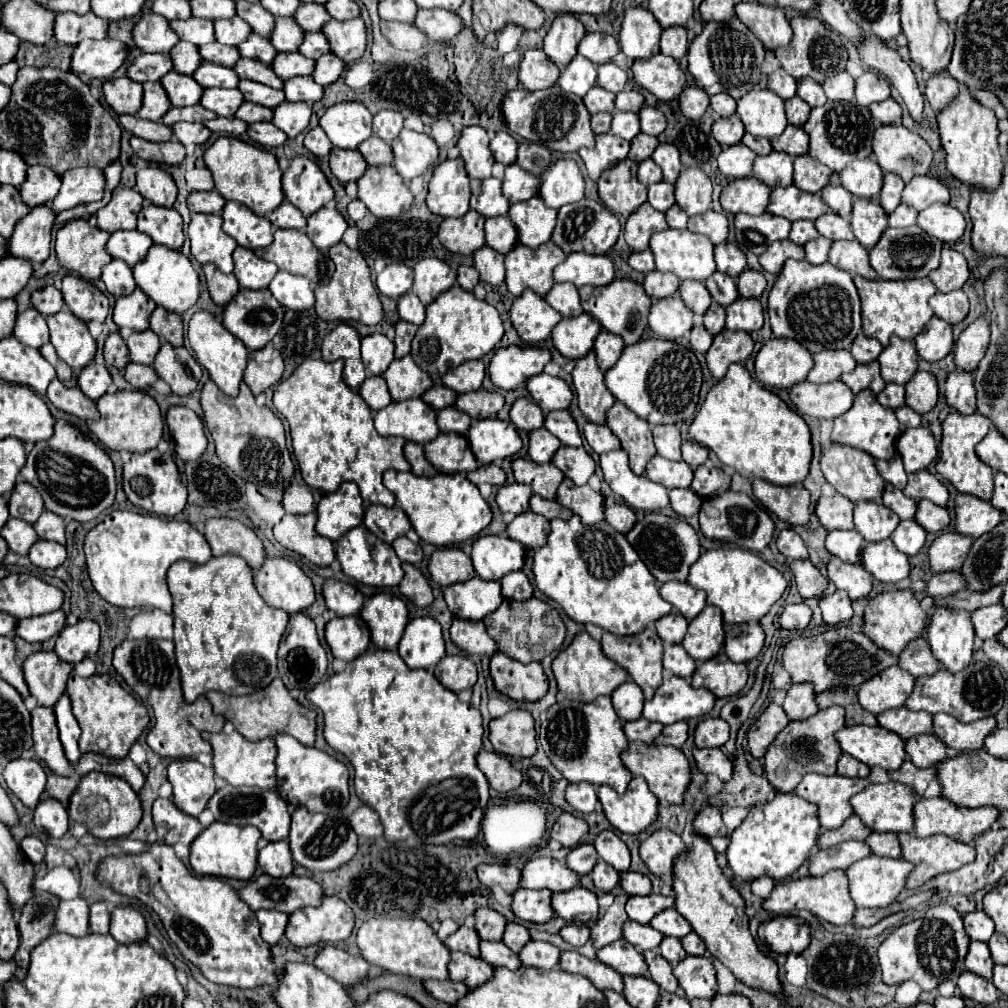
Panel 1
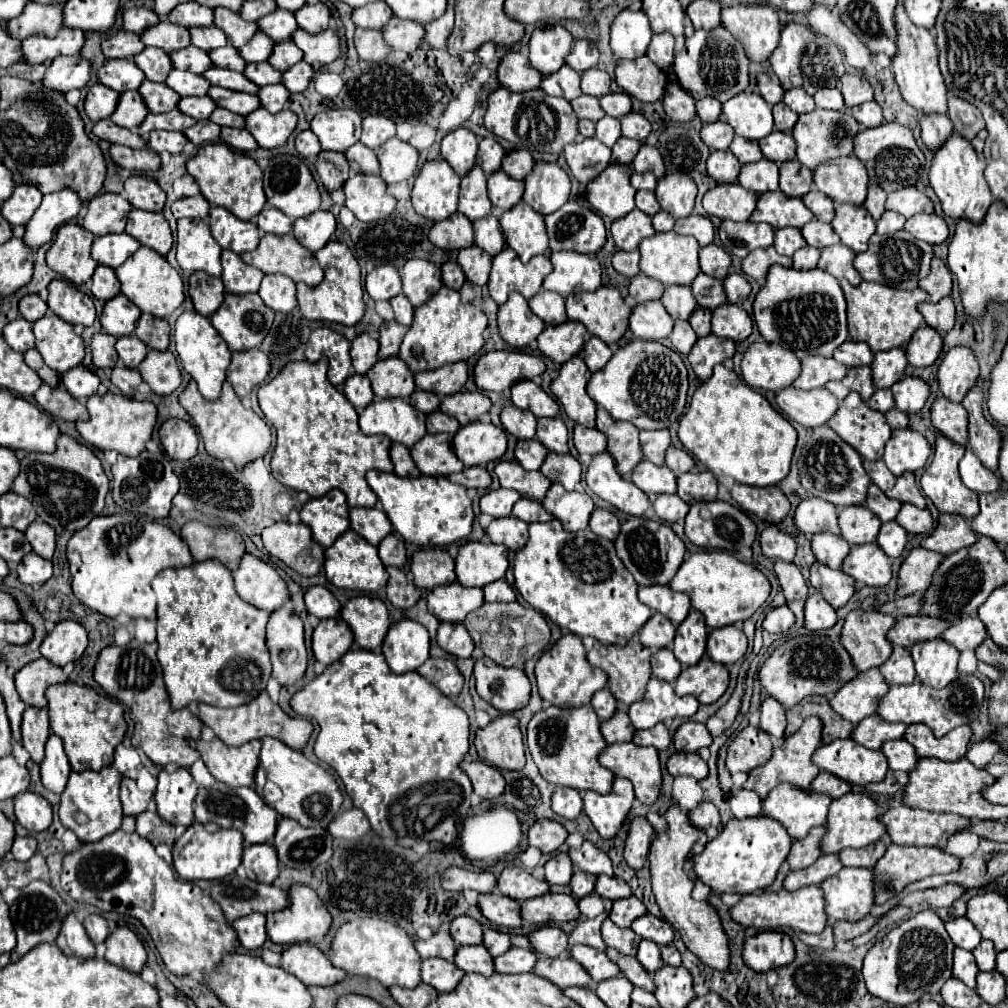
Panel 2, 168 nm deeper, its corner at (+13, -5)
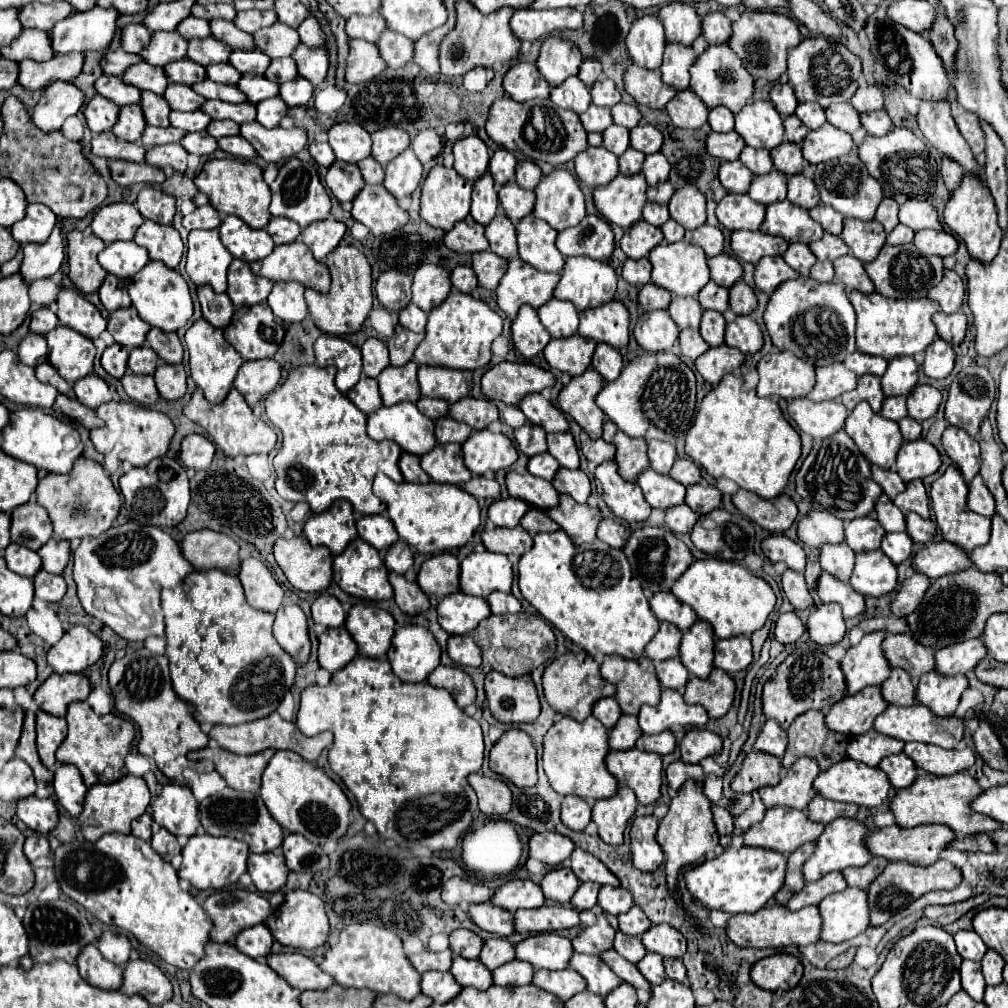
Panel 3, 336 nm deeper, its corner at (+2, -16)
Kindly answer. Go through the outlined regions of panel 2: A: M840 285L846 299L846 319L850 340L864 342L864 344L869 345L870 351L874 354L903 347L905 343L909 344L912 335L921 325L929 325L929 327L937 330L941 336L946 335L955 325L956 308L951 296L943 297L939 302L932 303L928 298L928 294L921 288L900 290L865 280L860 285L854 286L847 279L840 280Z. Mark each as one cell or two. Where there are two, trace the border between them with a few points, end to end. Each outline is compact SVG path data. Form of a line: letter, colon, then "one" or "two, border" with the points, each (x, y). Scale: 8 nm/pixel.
A: two, border (929, 299), (924, 300), (917, 306), (917, 310), (923, 317), (924, 323)

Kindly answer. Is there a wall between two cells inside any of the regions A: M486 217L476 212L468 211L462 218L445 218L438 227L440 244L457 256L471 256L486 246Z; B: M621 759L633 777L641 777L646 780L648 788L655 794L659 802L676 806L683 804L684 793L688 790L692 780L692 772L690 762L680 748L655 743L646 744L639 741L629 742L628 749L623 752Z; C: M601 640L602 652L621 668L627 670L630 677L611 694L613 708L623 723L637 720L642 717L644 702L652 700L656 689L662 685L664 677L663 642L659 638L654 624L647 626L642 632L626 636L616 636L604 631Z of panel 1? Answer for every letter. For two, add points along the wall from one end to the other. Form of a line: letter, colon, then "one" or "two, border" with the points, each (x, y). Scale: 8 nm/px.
A: one
B: one
C: two, border (630, 677), (640, 688), (645, 700)

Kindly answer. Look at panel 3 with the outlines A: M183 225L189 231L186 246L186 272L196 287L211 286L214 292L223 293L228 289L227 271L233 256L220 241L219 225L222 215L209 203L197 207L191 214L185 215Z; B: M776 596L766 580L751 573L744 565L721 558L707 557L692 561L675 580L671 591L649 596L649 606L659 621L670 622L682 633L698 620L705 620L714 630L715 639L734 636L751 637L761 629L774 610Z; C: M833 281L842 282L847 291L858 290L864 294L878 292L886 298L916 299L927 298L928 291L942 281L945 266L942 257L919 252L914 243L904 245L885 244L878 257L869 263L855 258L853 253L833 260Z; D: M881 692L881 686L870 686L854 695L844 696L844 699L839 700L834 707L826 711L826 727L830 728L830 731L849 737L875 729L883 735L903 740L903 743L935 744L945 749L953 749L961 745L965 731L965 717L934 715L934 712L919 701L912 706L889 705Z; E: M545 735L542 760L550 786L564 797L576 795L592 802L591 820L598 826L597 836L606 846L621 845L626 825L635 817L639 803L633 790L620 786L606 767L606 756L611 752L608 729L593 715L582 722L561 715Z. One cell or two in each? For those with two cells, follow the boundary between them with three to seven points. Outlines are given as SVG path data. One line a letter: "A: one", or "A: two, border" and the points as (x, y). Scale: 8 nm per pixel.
A: two, border (218, 229), (196, 228), (189, 231)
B: two, border (670, 593), (673, 593), (680, 600), (687, 603), (699, 619)
C: two, border (863, 263), (865, 272), (873, 283), (875, 290)
D: two, border (888, 704), (875, 718), (873, 722), (874, 728)
E: two, border (620, 786), (613, 795), (595, 799), (592, 802)

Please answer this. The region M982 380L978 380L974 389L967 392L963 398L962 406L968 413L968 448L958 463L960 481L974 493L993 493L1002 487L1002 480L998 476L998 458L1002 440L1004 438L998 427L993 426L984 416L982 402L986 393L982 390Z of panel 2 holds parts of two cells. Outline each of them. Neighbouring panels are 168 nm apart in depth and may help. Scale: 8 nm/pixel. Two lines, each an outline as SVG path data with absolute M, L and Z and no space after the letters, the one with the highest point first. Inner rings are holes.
M982 380L967 392L962 406L968 413L968 448L974 451L979 462L989 471L998 472L998 458L1004 438L998 427L993 426L984 416L982 402L986 393L982 390Z
M966 448L958 463L960 481L974 493L993 493L1002 487L1002 480L997 473L993 473L979 462L974 451Z

